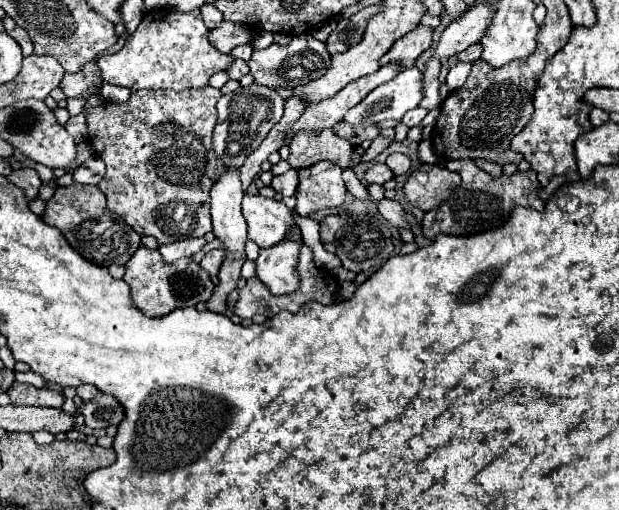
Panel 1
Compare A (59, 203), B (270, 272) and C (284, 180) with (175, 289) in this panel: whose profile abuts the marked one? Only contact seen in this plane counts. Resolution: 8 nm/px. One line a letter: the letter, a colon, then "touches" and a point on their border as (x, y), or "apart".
A: touches (132, 254)
B: apart
C: apart

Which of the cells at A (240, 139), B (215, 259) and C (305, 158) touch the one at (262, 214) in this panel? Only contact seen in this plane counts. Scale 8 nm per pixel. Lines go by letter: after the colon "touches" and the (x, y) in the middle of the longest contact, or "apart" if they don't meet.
A: apart
B: apart
C: apart

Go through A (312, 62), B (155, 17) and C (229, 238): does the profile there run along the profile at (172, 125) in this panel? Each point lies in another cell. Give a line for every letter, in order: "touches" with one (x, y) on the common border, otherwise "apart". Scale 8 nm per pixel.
A: apart
B: touches (170, 89)
C: touches (210, 201)

